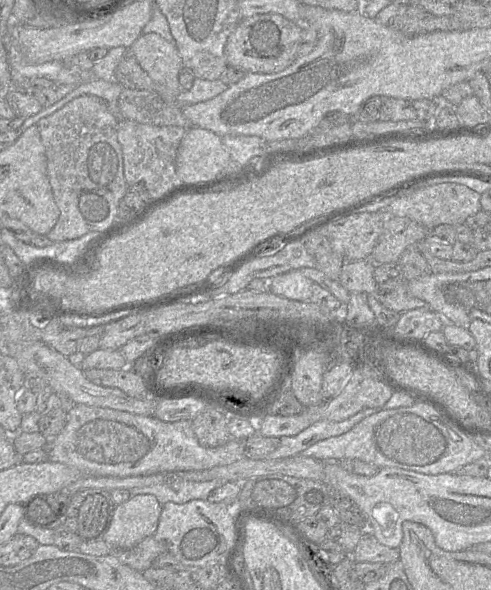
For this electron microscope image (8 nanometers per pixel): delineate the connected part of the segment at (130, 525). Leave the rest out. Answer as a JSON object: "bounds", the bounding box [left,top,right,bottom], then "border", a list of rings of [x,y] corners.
{"bounds":[103,494,162,551],"border":[[[141,494],[131,496],[122,504],[116,505],[110,524],[103,539],[113,551],[130,549],[147,537],[153,536],[157,530],[162,505],[154,495]]]}

